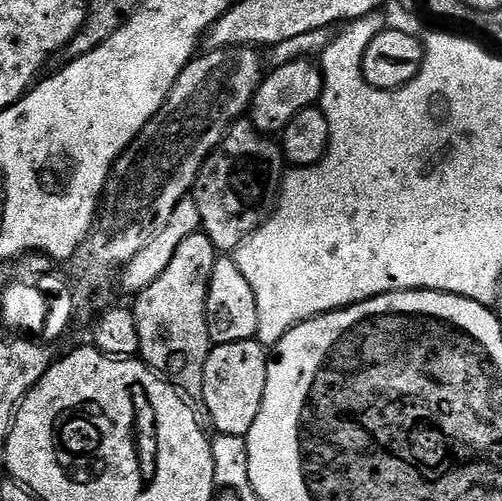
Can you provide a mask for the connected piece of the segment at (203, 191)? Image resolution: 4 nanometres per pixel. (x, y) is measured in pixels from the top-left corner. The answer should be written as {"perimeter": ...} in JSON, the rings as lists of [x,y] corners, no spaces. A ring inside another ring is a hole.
{"perimeter":[[[241,119],[229,127],[220,146],[202,163],[190,194],[201,216],[200,228],[221,254],[235,254],[243,241],[250,239],[280,199],[280,183],[284,180],[286,162],[279,144],[261,133],[251,119]]]}

